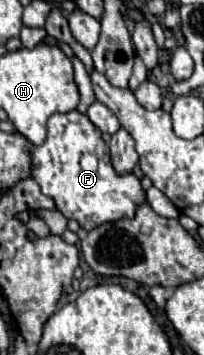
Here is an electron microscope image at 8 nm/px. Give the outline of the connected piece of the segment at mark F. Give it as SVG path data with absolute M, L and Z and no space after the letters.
M79 111L55 113L47 121L47 139L43 145L31 151L33 155L33 179L41 191L53 197L57 209L67 219L77 219L87 231L107 223L133 217L137 205L145 201L145 191L135 175L121 177L111 167L109 147L101 139L101 131Z

